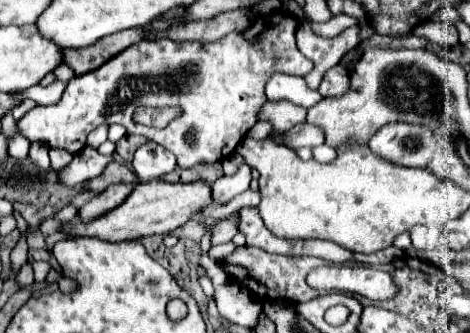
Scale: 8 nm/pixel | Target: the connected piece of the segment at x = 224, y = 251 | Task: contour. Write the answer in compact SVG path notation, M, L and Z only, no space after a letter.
M228 242L228 244L222 244L222 246L212 246L210 248L210 258L212 260L222 260L222 258L226 258L228 254L232 254L236 250L236 244L232 244L232 242Z

